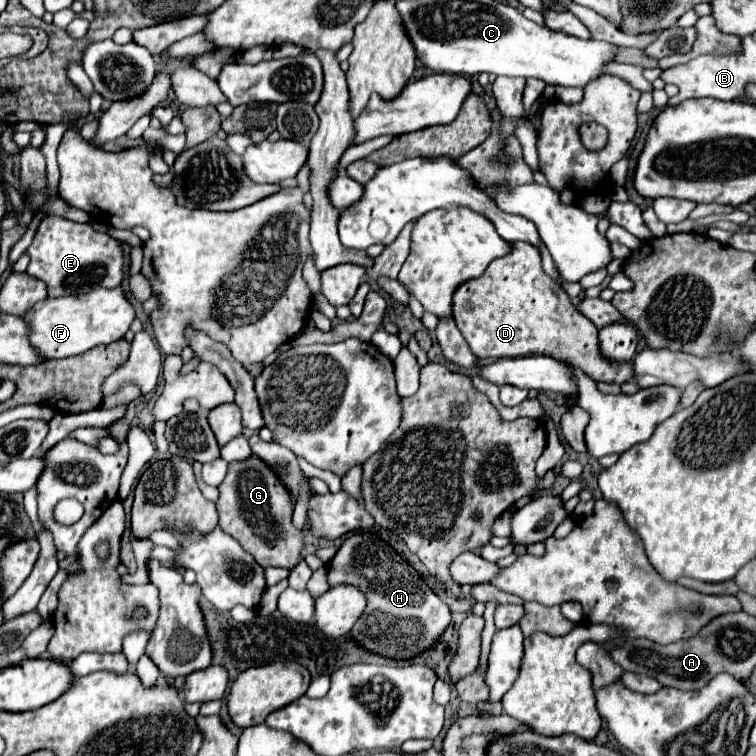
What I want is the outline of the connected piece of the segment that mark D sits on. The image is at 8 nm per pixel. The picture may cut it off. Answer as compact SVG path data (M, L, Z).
M511 243L511 253L493 259L479 279L463 283L453 295L453 319L471 351L481 359L545 353L577 365L595 381L621 385L633 379L631 363L617 365L601 357L595 325L573 307L563 287L541 269L539 251L531 243Z

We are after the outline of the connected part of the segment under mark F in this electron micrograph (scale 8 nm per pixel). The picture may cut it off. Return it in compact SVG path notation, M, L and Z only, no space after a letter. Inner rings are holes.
M93 289L85 295L73 297L47 297L27 309L23 315L29 325L29 343L43 359L65 359L73 355L81 355L97 345L119 341L127 331L131 321L135 319L135 309L125 299L123 289Z

